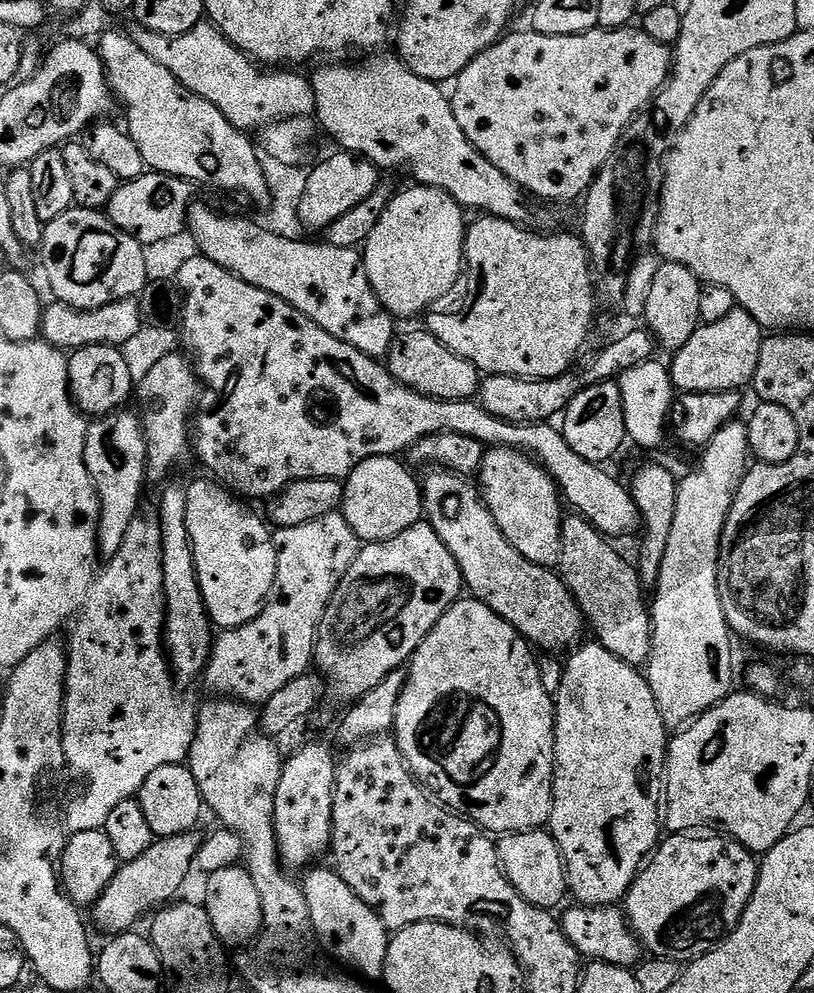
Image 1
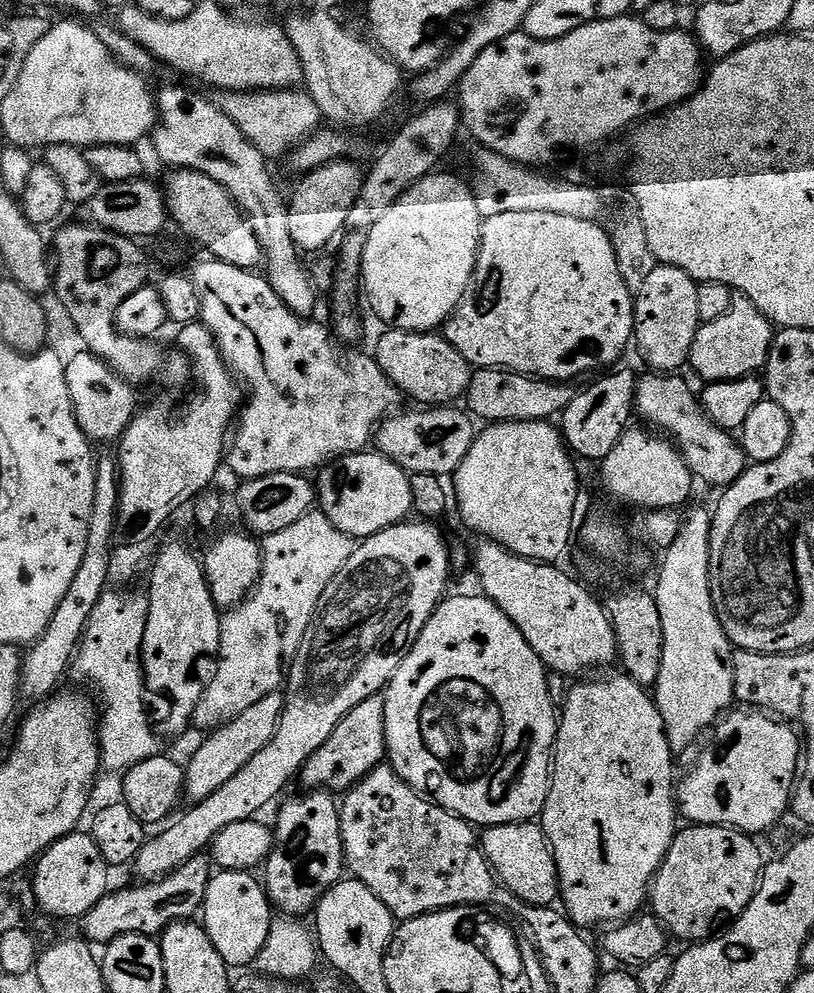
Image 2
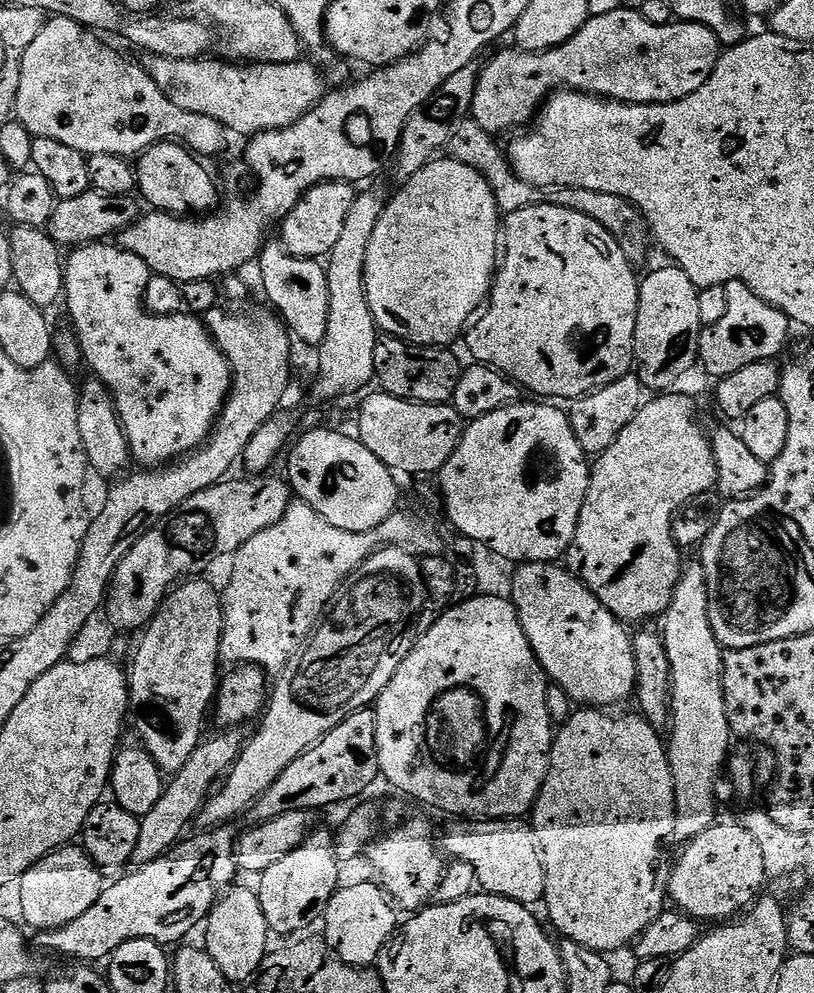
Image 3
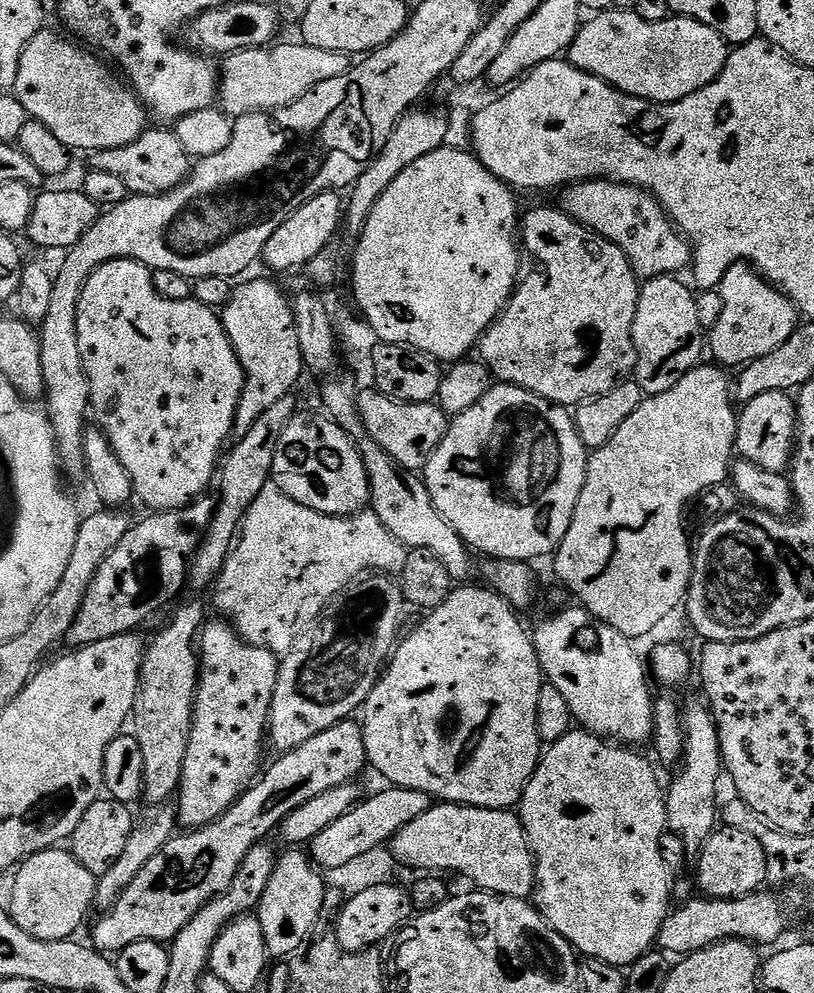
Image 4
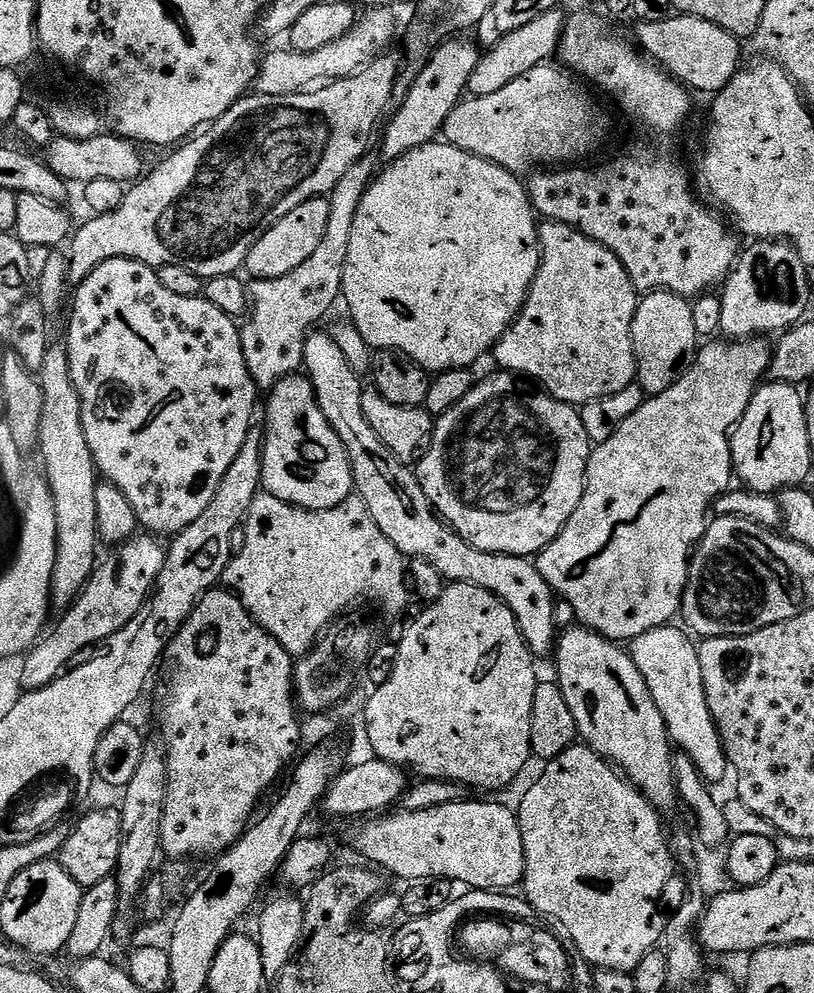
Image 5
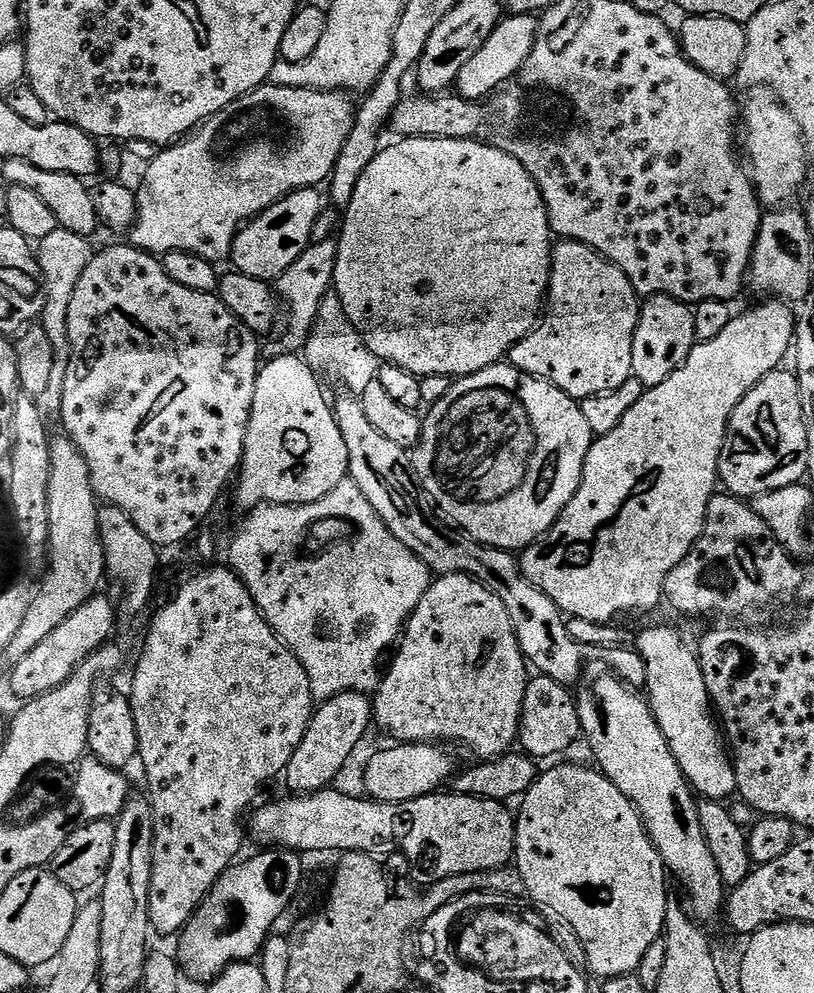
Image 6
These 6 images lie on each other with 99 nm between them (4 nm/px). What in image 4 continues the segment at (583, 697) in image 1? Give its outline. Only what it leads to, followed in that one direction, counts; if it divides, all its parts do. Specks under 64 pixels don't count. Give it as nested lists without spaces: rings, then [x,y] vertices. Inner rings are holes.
[[[583,730],[568,732],[558,742],[547,745],[540,764],[532,776],[532,781],[526,786],[524,797],[520,799],[518,805],[518,815],[524,824],[524,832],[528,835],[528,843],[532,845],[532,854],[536,857],[534,903],[540,909],[540,915],[544,917],[549,929],[555,935],[570,941],[581,957],[601,960],[621,970],[627,969],[643,956],[647,956],[653,945],[659,941],[664,919],[670,914],[668,899],[672,896],[672,872],[664,861],[663,850],[660,849],[660,839],[666,836],[668,827],[666,792],[662,784],[660,788],[660,780],[652,769],[653,761],[651,759],[648,761],[640,752],[643,751],[632,746],[621,746],[619,743],[609,742],[592,732]]]

